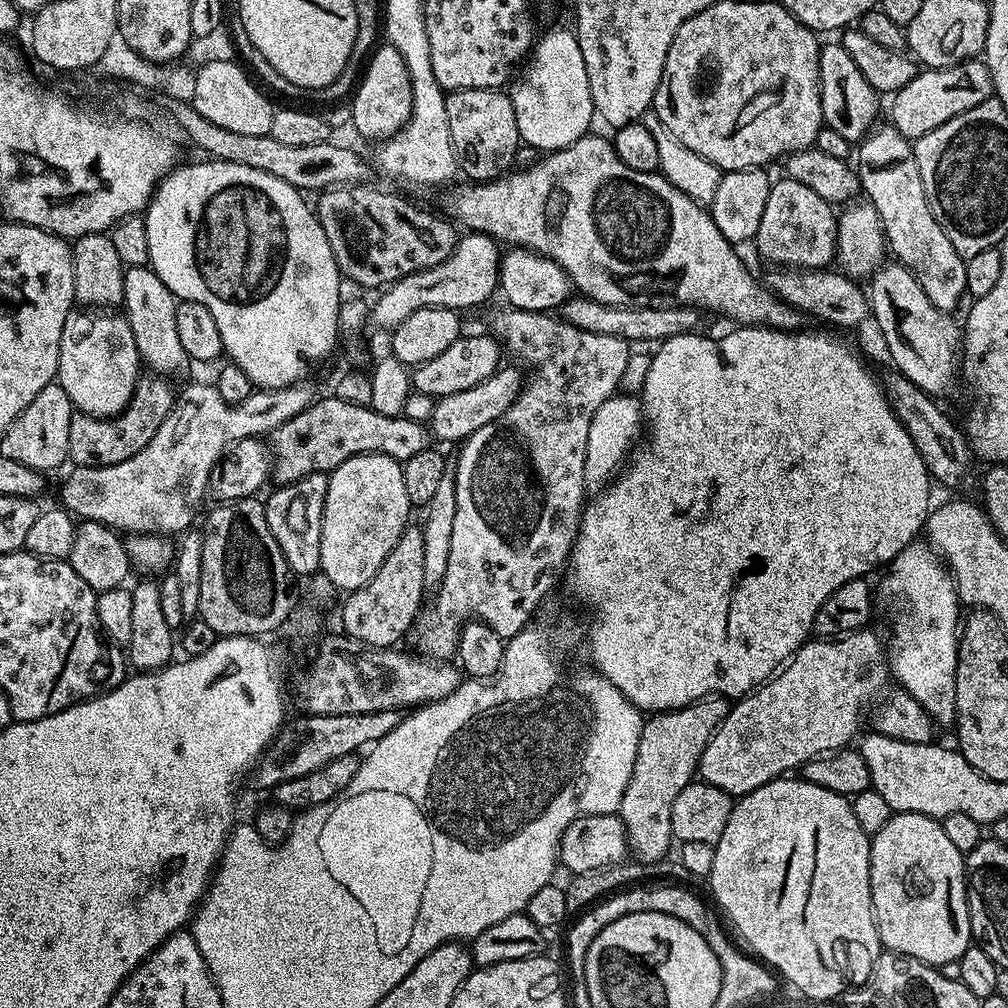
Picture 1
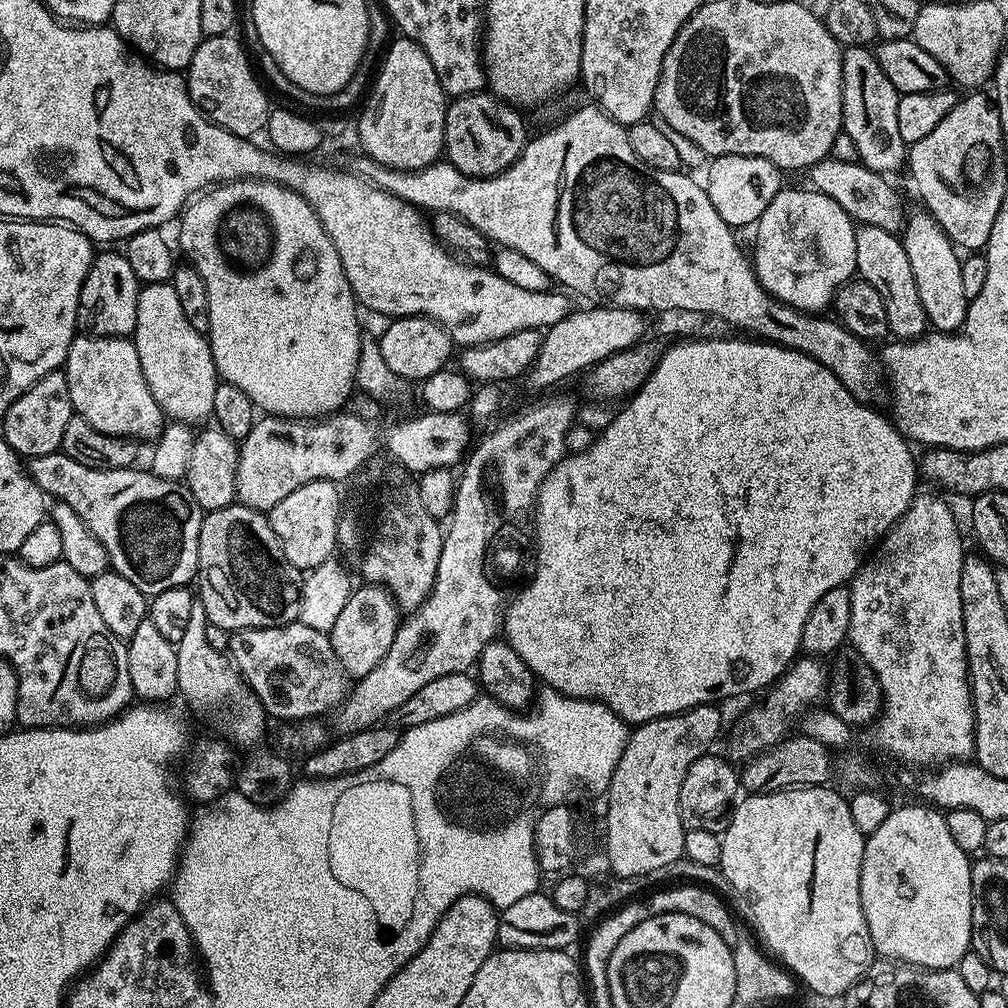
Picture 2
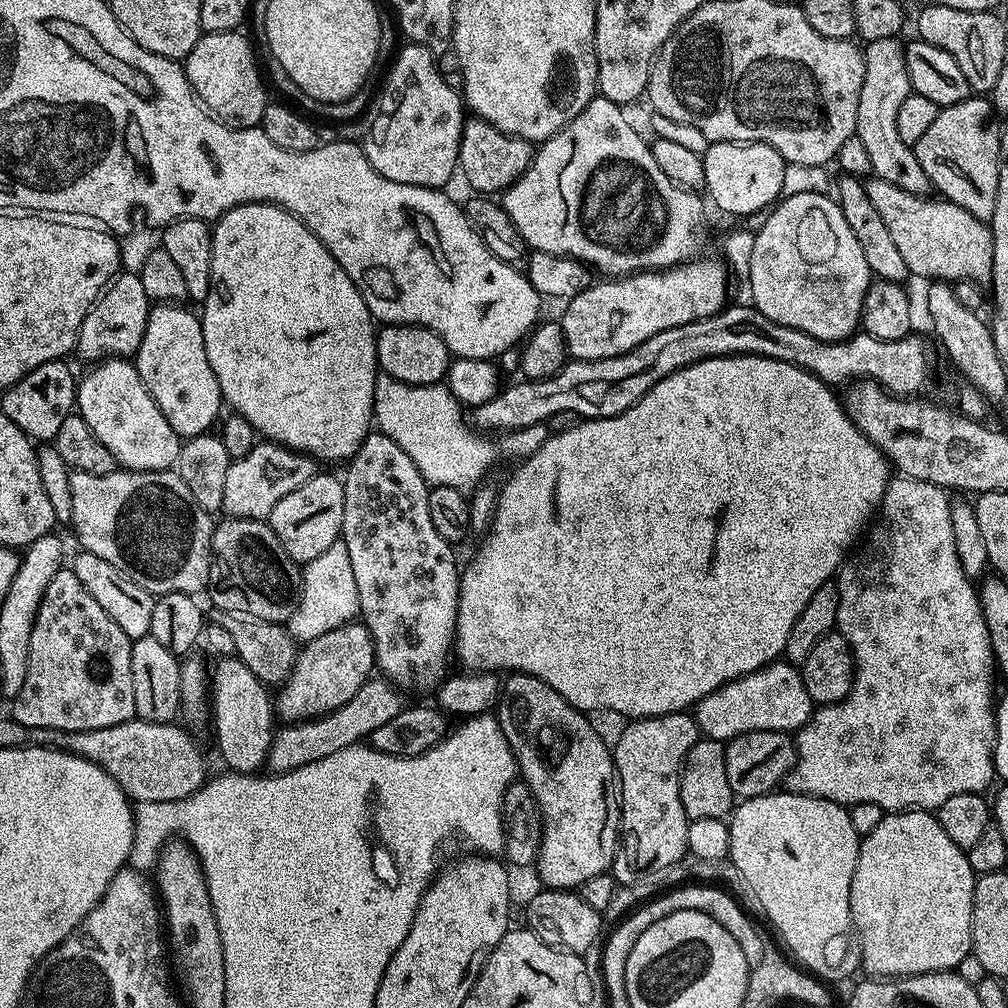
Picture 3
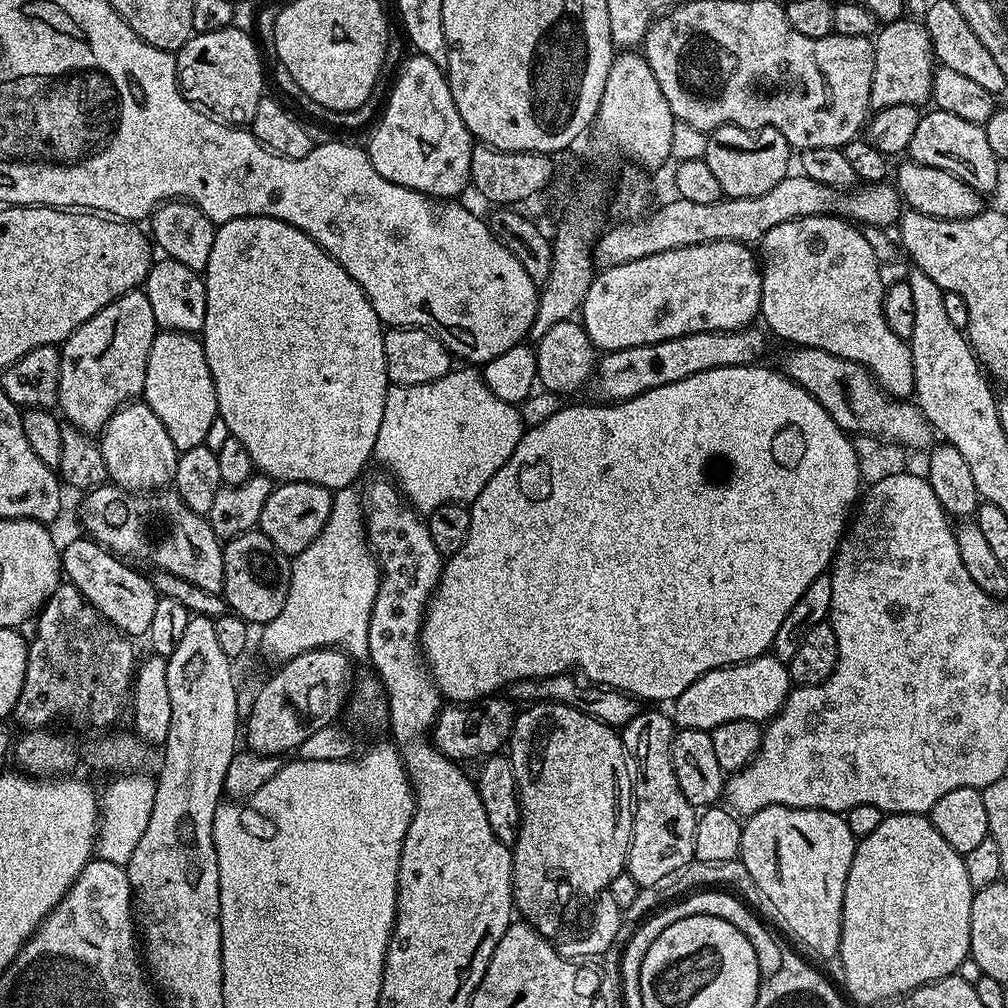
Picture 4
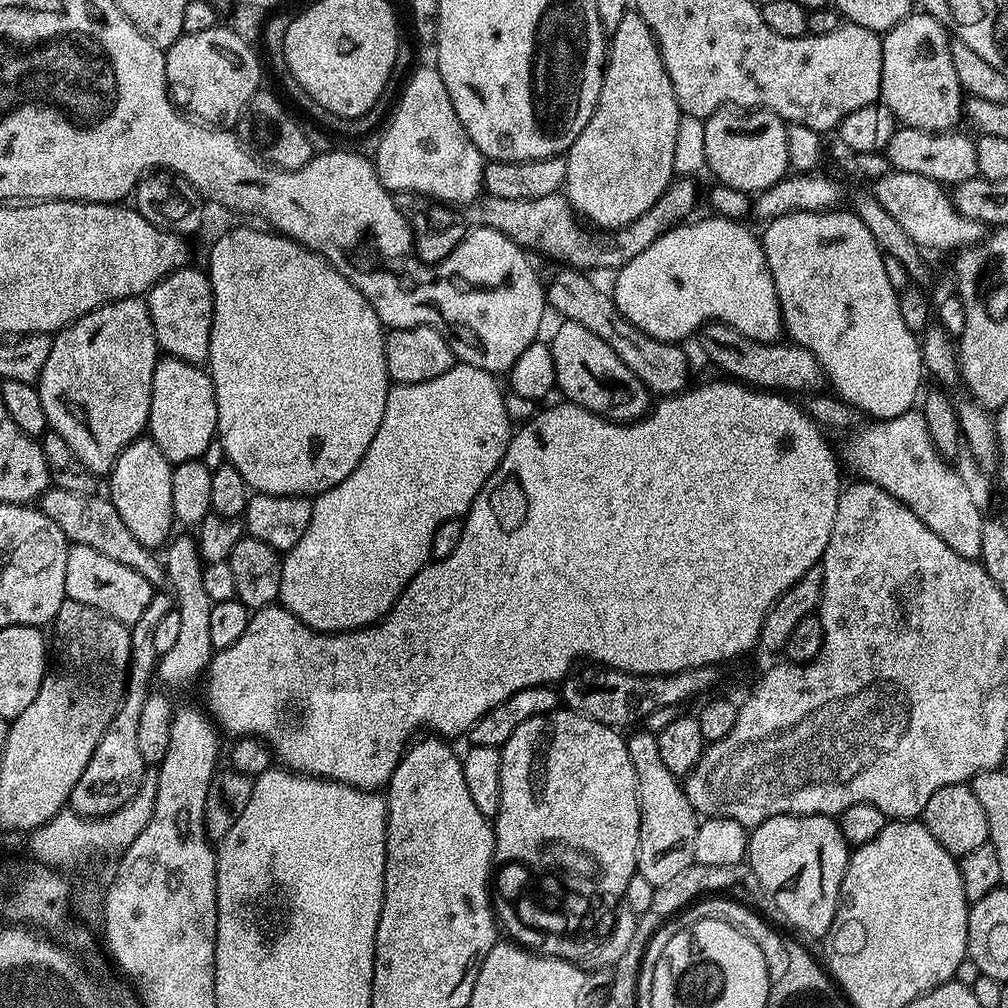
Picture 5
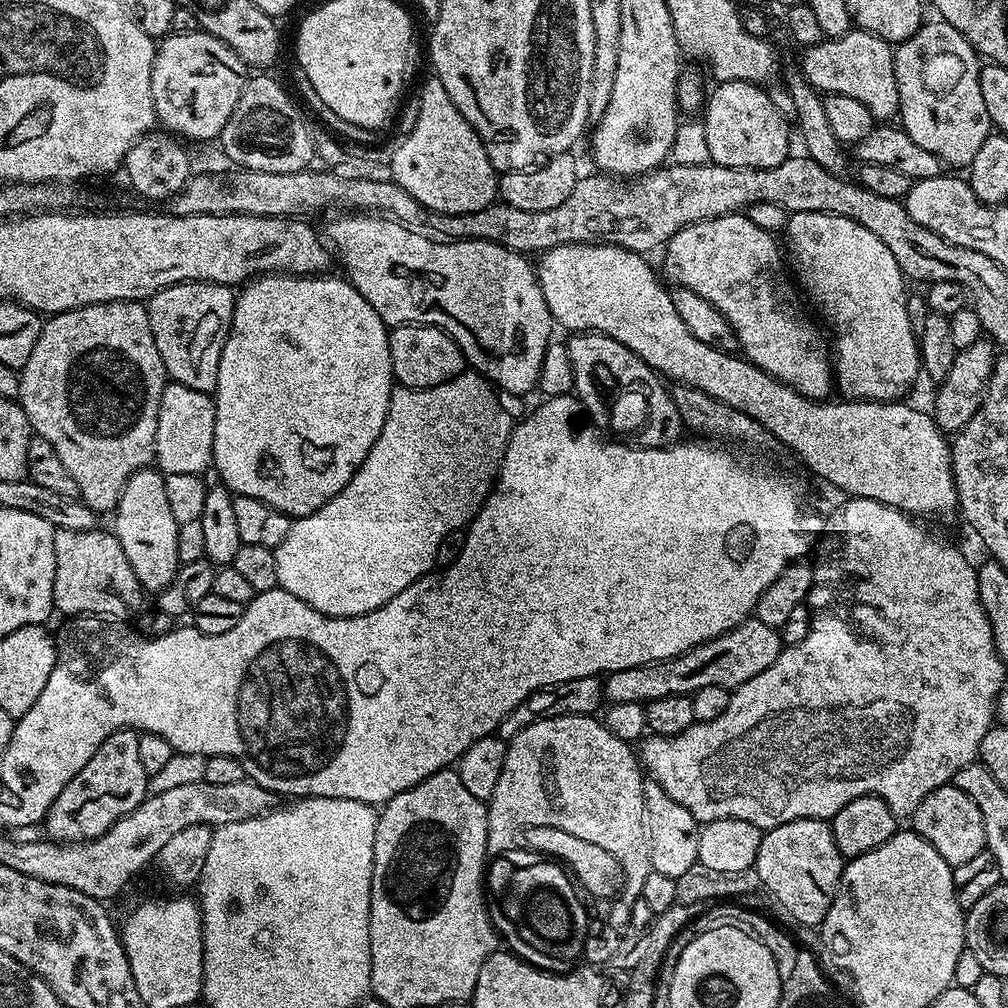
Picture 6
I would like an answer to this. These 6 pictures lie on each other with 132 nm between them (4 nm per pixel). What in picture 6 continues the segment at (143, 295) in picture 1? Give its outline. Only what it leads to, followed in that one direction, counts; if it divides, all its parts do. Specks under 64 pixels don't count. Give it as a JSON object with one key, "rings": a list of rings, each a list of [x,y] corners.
{"rings":[[[175,382],[165,383],[162,402],[158,406],[158,430],[154,434],[155,467],[165,476],[199,476],[213,467],[215,421],[216,401],[209,393],[190,390],[190,386],[182,386]]]}

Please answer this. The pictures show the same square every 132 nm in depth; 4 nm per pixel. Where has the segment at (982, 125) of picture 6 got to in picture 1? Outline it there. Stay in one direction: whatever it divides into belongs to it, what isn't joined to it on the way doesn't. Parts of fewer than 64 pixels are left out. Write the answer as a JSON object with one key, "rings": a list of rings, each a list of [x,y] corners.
{"rings":[[[825,43],[821,47],[818,78],[826,127],[830,130],[838,130],[838,134],[842,134],[842,138],[846,138],[849,142],[863,140],[877,123],[876,115],[880,112],[881,97],[872,89],[870,82],[866,82],[866,77],[862,75],[862,70],[858,70],[854,58],[846,54],[843,43]]]}

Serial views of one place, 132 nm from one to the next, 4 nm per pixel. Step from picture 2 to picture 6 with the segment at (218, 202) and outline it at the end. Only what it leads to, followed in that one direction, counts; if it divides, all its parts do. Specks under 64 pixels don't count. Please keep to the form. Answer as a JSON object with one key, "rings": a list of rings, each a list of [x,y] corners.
{"rings":[[[269,274],[257,276],[239,289],[232,325],[228,331],[226,342],[222,346],[222,358],[218,362],[218,382],[214,399],[216,401],[216,421],[214,422],[214,454],[212,463],[217,470],[219,483],[224,484],[232,493],[246,498],[258,498],[274,510],[282,510],[293,518],[314,514],[330,498],[337,496],[354,478],[354,474],[362,466],[370,446],[378,442],[378,434],[382,434],[382,426],[386,422],[386,414],[390,406],[394,381],[392,363],[390,362],[390,346],[388,345],[389,329],[378,318],[374,306],[358,294],[353,284],[339,275],[317,274],[315,276],[285,276]]]}

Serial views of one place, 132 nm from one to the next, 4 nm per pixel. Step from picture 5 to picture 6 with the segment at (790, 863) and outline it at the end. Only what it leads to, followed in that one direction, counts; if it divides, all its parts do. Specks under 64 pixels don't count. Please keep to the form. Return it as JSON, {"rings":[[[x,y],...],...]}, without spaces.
{"rings":[[[795,820],[777,828],[769,828],[760,837],[758,858],[754,865],[760,876],[761,885],[797,920],[800,926],[818,926],[826,918],[840,886],[846,860],[841,856],[832,837],[832,829],[822,820]]]}

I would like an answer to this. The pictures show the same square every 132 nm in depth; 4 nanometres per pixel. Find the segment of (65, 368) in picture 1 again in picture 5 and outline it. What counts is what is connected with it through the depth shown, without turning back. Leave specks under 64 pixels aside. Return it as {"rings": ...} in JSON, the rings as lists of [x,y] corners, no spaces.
{"rings":[[[150,438],[135,440],[116,460],[107,477],[107,495],[114,510],[118,510],[122,522],[130,529],[130,534],[142,542],[142,546],[160,550],[169,543],[174,530],[172,503],[170,502],[170,478],[174,465],[168,461],[166,454]]]}

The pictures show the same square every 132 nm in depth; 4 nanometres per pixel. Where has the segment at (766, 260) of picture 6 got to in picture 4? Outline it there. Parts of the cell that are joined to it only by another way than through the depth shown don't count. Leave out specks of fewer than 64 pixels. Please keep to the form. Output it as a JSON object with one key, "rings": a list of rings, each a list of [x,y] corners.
{"rings":[[[738,241],[702,242],[698,246],[682,246],[674,250],[666,250],[662,254],[650,254],[646,258],[638,258],[634,262],[626,262],[622,266],[605,268],[597,271],[592,278],[592,284],[582,305],[582,323],[586,334],[590,338],[593,349],[601,353],[617,352],[623,348],[634,346],[646,346],[647,344],[660,344],[663,340],[678,338],[686,334],[698,334],[699,332],[733,332],[739,328],[749,327],[752,319],[760,316],[760,303],[762,302],[762,278],[760,277],[760,265],[753,249],[747,243]]]}

